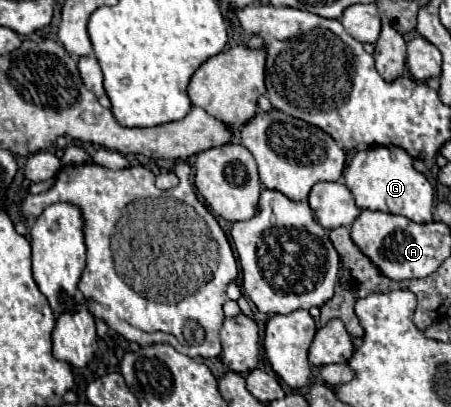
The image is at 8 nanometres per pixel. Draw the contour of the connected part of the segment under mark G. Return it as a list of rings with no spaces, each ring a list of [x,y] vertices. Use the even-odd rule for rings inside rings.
[[[375,146],[365,152],[357,152],[343,176],[357,208],[405,216],[419,224],[433,222],[433,186],[421,172],[413,168],[413,158],[403,148]]]

